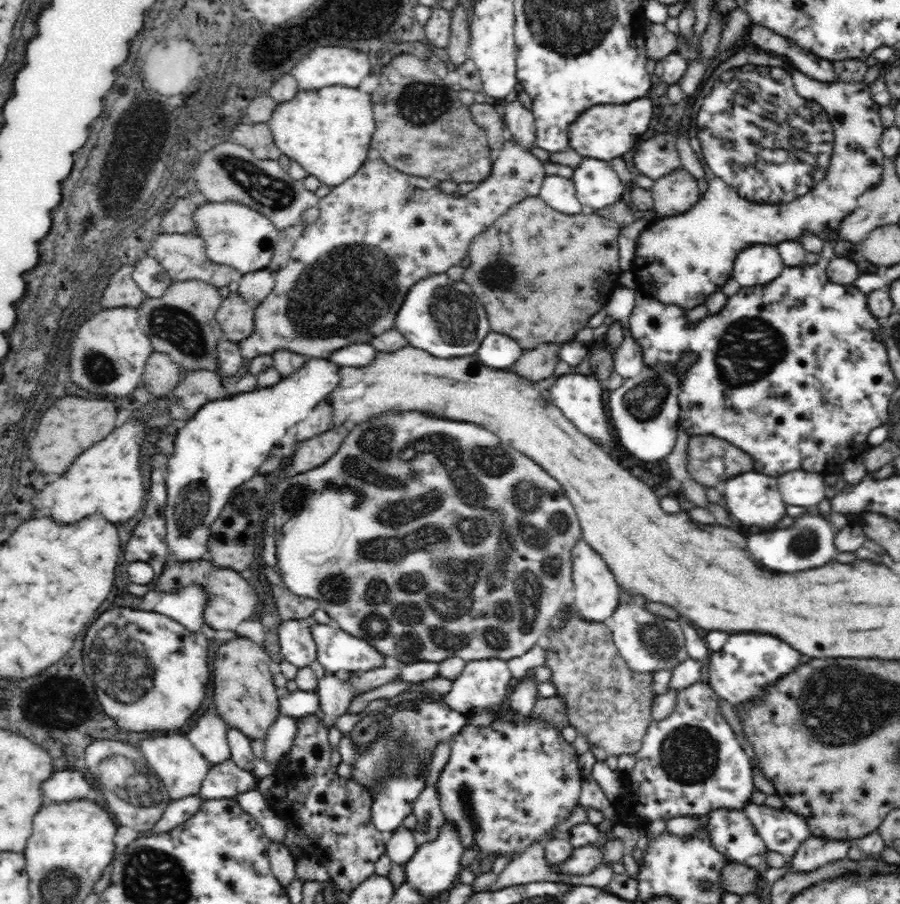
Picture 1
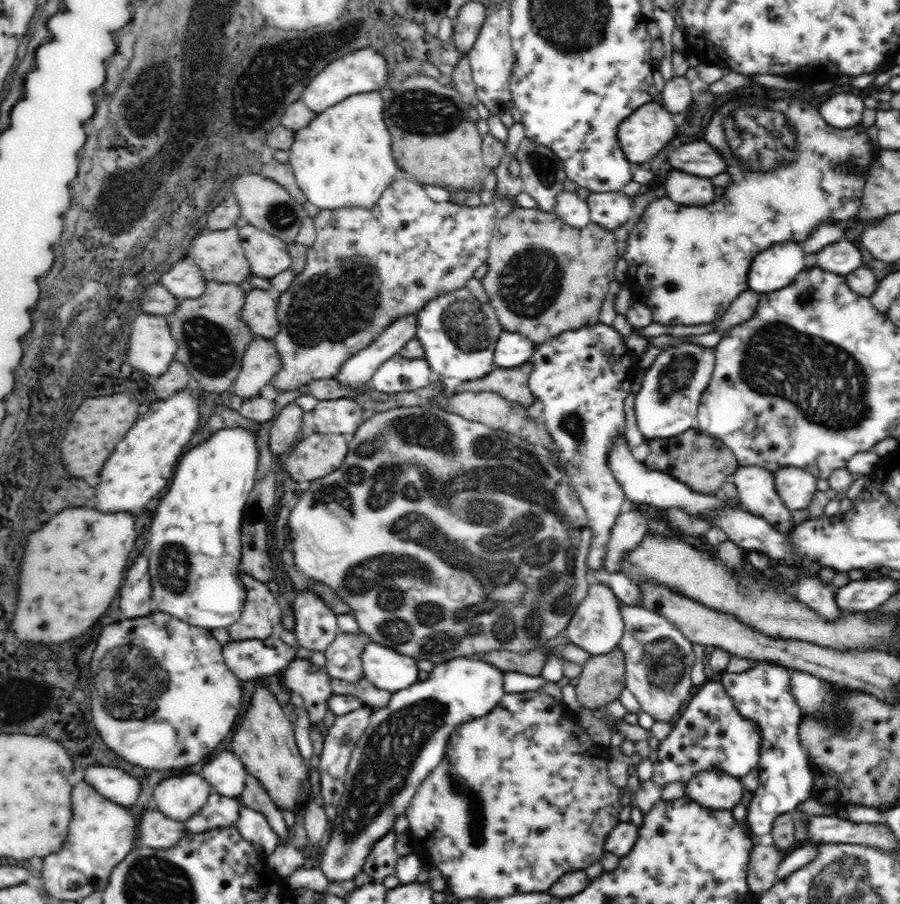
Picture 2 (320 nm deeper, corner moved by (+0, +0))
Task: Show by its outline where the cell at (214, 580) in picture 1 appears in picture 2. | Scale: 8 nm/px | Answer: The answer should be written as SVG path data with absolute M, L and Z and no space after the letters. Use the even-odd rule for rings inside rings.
M241 572L239 578L245 587L245 604L240 620L237 620L236 624L232 624L232 626L227 629L230 632L232 641L271 639L274 627L281 625L281 619L283 617L274 593L266 583L256 580L249 574Z

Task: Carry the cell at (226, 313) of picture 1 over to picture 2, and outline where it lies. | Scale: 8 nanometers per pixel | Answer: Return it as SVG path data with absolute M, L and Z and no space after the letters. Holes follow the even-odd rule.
M254 289L247 293L240 316L252 329L254 338L272 339L277 335L277 304L278 298L272 291Z

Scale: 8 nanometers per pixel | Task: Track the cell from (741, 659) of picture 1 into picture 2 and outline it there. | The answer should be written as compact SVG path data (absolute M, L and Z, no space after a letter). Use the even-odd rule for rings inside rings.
M759 660L750 672L724 674L722 686L731 696L737 712L755 723L760 730L759 785L752 792L743 825L750 840L754 840L771 832L777 816L785 812L793 813L798 805L812 797L813 775L809 772L806 752L800 745L798 735L802 711L792 696L791 671L780 664Z

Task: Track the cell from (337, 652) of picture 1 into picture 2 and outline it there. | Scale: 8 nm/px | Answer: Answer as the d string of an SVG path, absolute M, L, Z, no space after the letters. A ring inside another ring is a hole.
M367 644L361 654L364 676L376 688L395 693L416 684L419 679L417 660L380 644Z

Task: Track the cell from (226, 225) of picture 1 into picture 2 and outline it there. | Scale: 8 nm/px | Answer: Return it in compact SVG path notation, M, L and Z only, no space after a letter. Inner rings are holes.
M242 223L239 226L239 242L255 276L273 279L292 266L287 243L272 236L272 233Z

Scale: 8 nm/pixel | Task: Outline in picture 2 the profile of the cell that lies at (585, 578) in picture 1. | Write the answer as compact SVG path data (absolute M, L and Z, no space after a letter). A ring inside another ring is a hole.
M593 583L587 595L576 608L567 629L567 638L590 656L606 655L614 651L622 640L625 623L621 616L620 602L610 587Z

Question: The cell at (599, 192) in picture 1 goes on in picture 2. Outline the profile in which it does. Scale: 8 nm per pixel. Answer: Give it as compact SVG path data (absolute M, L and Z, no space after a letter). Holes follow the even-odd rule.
M623 192L592 193L587 201L591 221L614 232L632 218L633 202Z

